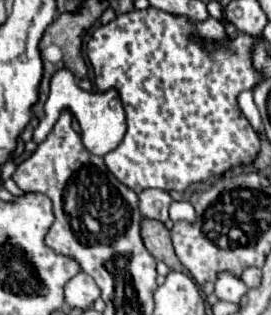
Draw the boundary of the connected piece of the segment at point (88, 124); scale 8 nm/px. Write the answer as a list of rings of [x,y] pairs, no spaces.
[[[59,69],[53,79],[51,79],[51,91],[49,91],[49,97],[45,101],[45,117],[39,121],[35,133],[33,133],[33,141],[35,143],[43,143],[45,137],[49,135],[49,131],[53,129],[55,121],[59,119],[59,113],[63,109],[69,109],[75,119],[79,121],[81,125],[81,141],[85,145],[85,149],[93,155],[107,155],[109,151],[113,151],[125,131],[127,131],[127,125],[125,125],[125,113],[123,113],[123,105],[121,105],[121,99],[119,99],[119,93],[117,89],[109,89],[109,91],[103,91],[103,93],[97,93],[97,91],[83,91],[77,83],[77,77],[67,69]]]

